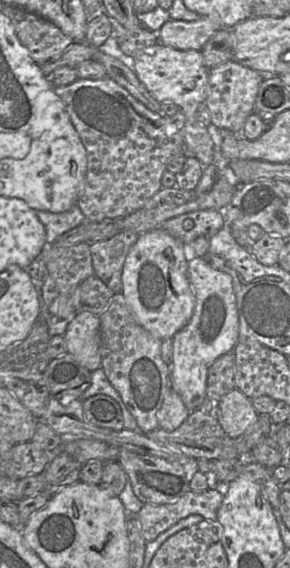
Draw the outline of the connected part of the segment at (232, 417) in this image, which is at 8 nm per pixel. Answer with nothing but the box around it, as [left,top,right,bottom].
[217,388,258,439]

